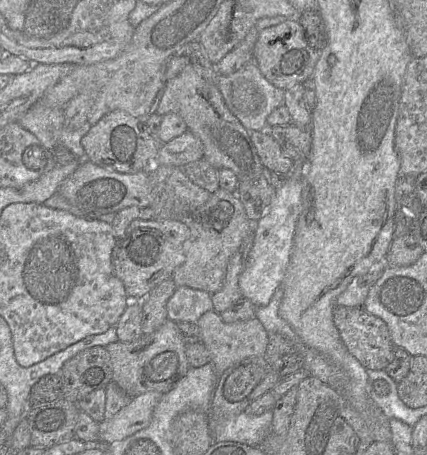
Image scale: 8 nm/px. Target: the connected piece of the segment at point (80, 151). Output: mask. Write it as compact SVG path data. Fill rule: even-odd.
M34 104L19 119L18 124L34 134L46 149L53 152L55 147L63 146L70 150L77 158L86 159L86 153L81 144L81 139L88 132L91 125L86 123L79 129L71 131L65 127L64 119L64 108L48 108Z

